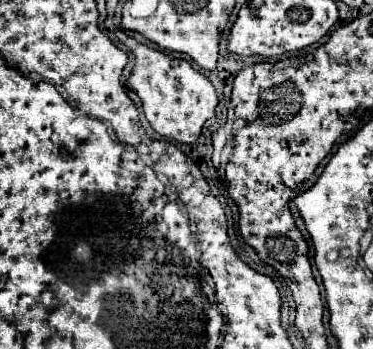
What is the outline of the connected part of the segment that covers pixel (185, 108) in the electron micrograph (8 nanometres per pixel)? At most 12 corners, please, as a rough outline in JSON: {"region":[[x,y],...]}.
{"region":[[106,20],[134,54],[128,88],[152,130],[194,144],[218,104],[190,62],[144,46]]}

